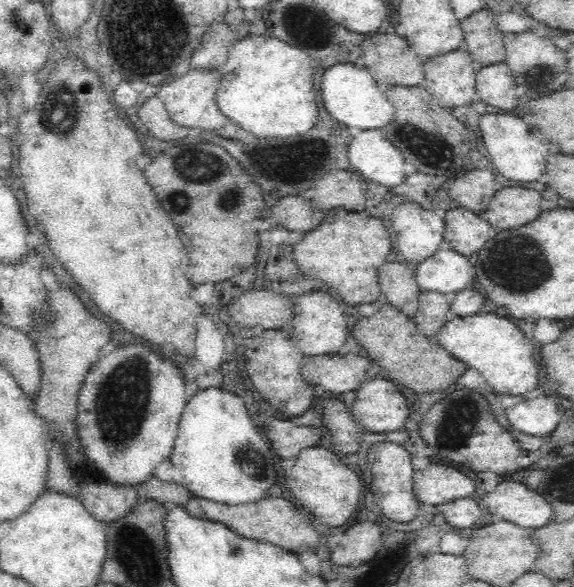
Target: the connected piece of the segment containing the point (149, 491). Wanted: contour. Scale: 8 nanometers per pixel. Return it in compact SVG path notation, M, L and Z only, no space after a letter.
M154 475L150 476L146 482L136 484L134 487L136 487L138 496L140 496L143 501L155 500L161 503L171 502L176 506L185 507L192 496L188 489L176 484L173 480L162 481Z

